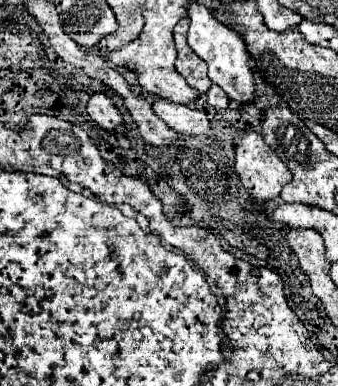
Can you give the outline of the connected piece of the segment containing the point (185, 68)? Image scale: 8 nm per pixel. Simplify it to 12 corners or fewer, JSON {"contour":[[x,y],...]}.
{"contour":[[190,20],[174,28],[176,70],[204,94],[212,86],[206,64],[186,42]]}

